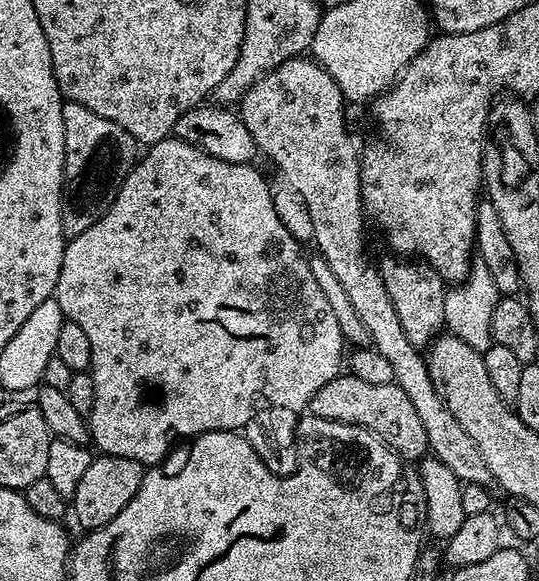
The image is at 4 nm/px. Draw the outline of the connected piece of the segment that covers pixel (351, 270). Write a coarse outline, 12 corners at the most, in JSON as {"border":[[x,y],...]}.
{"border":[[315,59],[240,100],[318,253],[460,479],[494,480],[364,256],[362,155]]}

